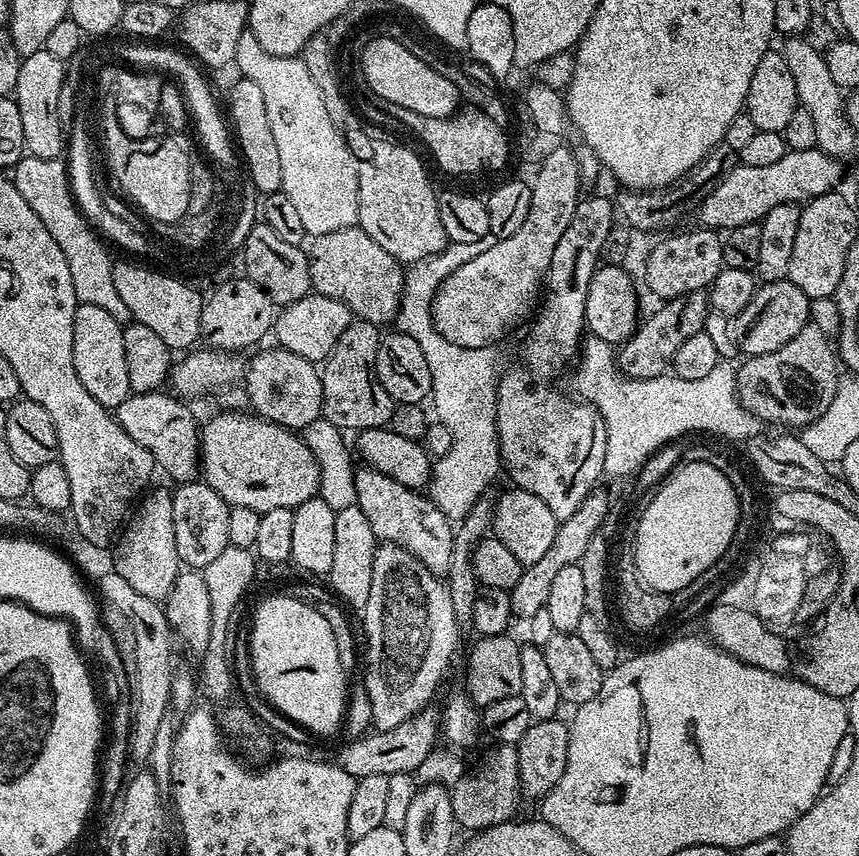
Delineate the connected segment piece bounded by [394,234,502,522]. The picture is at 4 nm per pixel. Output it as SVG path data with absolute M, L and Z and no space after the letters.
M490 234L477 242L450 242L436 255L428 255L411 263L405 271L403 297L394 319L399 331L410 334L410 338L414 338L418 346L422 346L426 366L430 366L430 404L436 407L435 419L444 423L453 436L450 452L433 463L430 481L430 499L453 522L460 522L464 516L470 514L471 508L491 486L492 479L502 472L500 439L496 436L496 401L502 367L500 368L500 360L496 357L495 347L463 348L446 342L446 338L442 338L442 334L438 334L434 326L432 299L442 281L451 272L496 246L498 240L498 236Z

